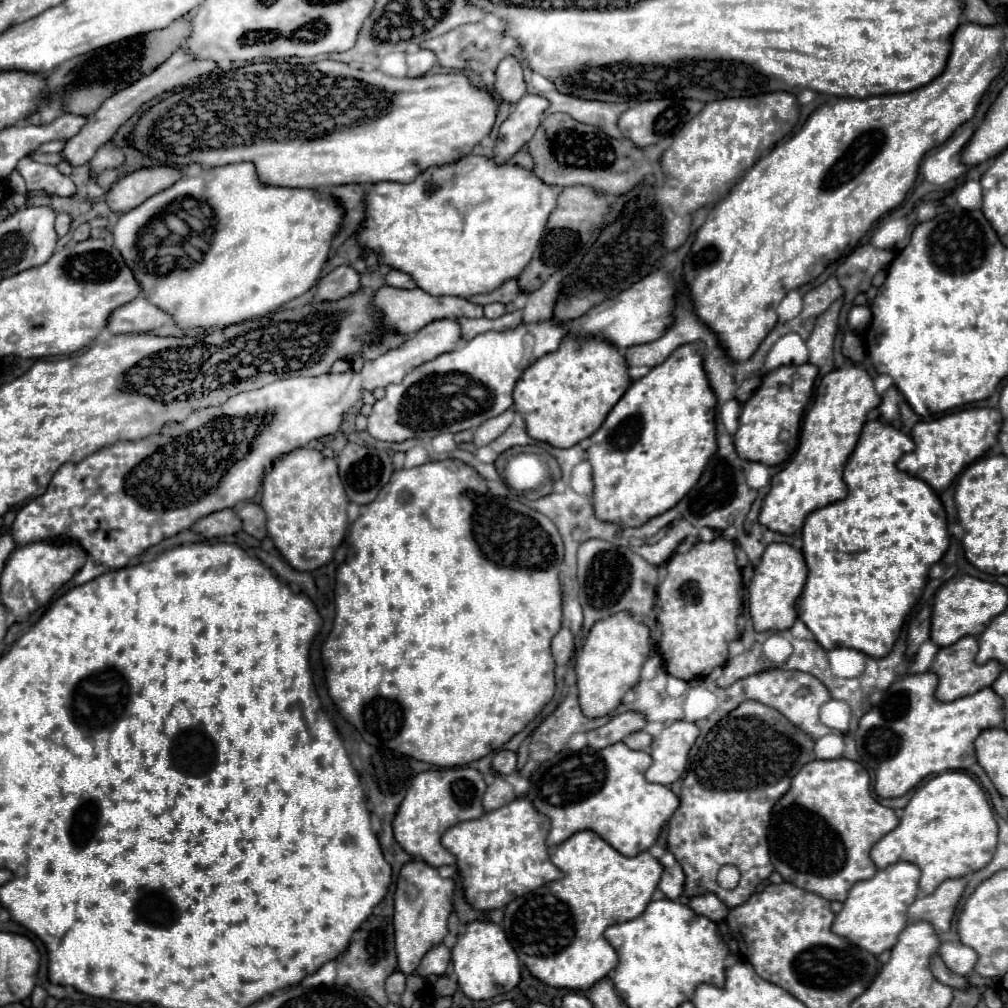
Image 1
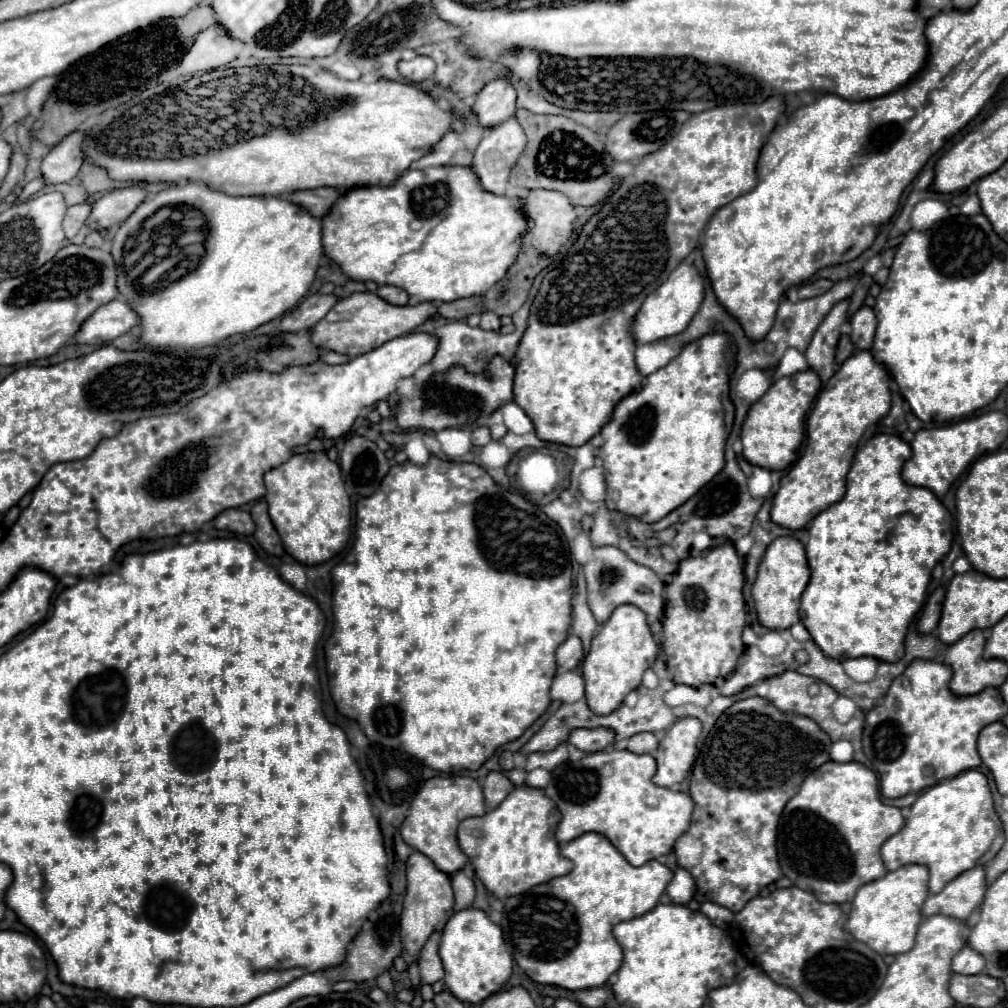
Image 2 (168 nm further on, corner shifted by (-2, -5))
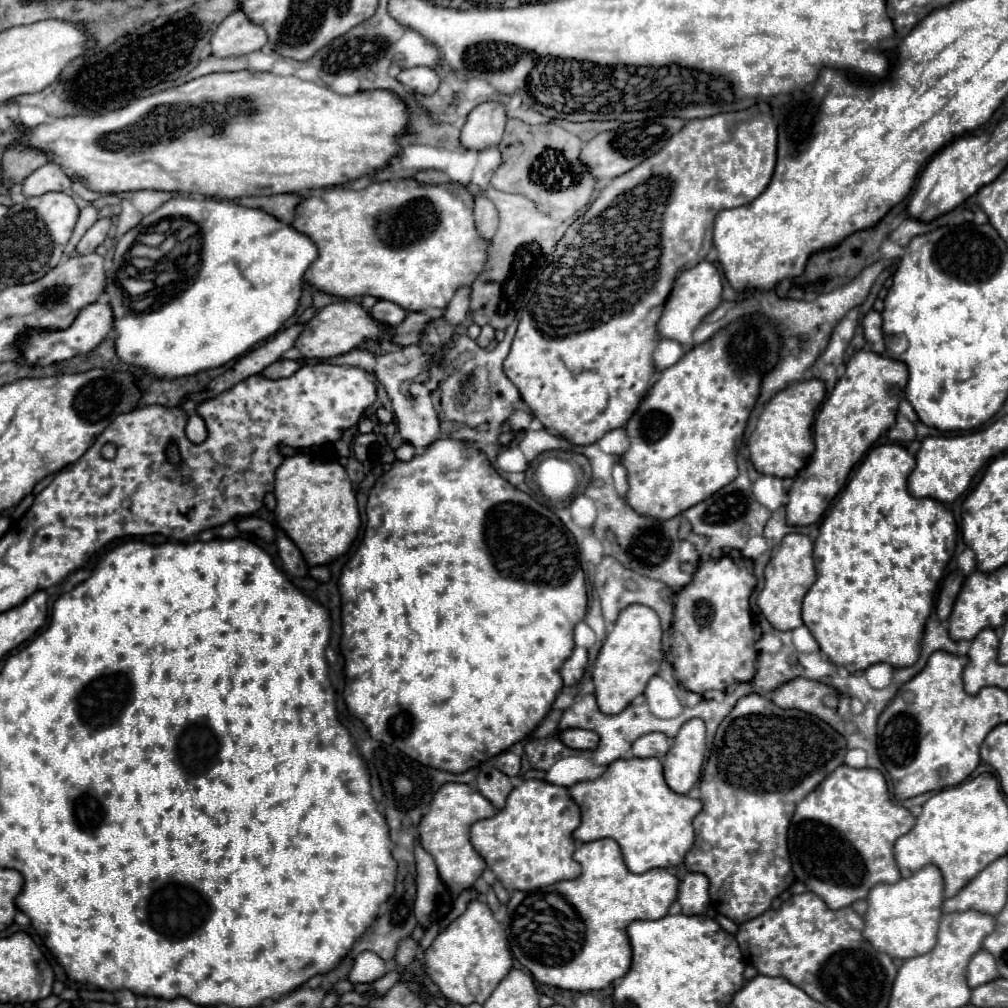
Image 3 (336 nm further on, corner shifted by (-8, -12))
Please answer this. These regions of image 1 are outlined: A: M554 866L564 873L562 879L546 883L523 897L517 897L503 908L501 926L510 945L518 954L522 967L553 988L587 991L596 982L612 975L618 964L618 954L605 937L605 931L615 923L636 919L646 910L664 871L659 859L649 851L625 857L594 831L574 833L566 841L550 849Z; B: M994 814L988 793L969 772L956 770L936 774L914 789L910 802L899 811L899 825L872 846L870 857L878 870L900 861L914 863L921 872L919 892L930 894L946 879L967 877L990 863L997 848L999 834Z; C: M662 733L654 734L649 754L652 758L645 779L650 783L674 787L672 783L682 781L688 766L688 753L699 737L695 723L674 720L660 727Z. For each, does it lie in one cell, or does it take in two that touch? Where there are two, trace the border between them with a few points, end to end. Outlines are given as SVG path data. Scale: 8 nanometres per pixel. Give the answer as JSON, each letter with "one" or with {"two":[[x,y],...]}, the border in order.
{"A":"one","B":"one","C":"one"}

